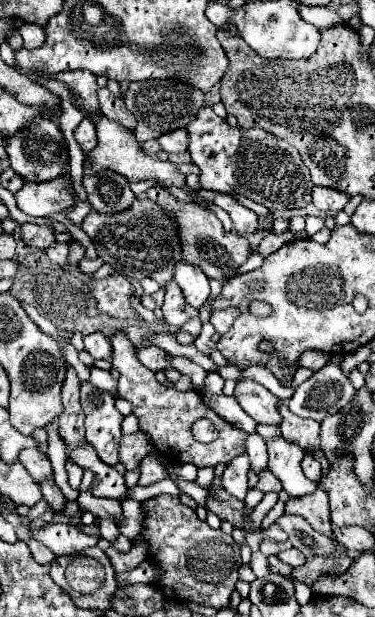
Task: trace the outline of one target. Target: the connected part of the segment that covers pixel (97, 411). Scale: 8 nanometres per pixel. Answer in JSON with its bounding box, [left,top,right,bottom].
[81,381,123,465]

